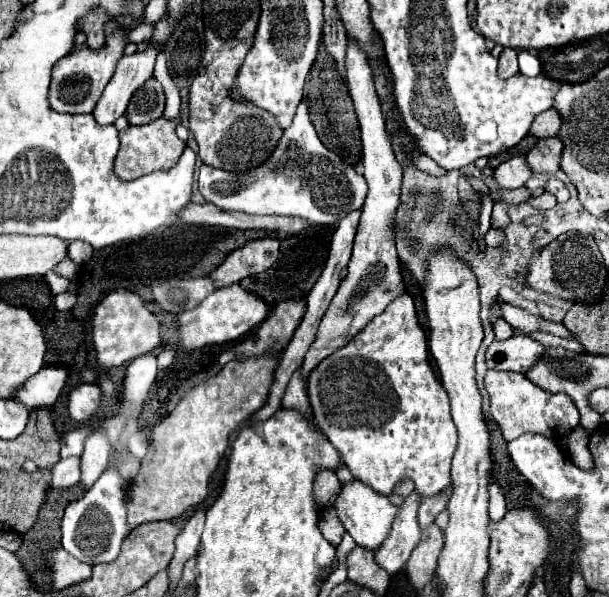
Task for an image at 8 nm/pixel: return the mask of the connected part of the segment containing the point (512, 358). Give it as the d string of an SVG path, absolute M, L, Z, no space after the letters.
M512 336L508 340L494 340L486 352L488 368L496 370L514 370L526 372L534 366L534 360L540 360L544 346L530 336Z

